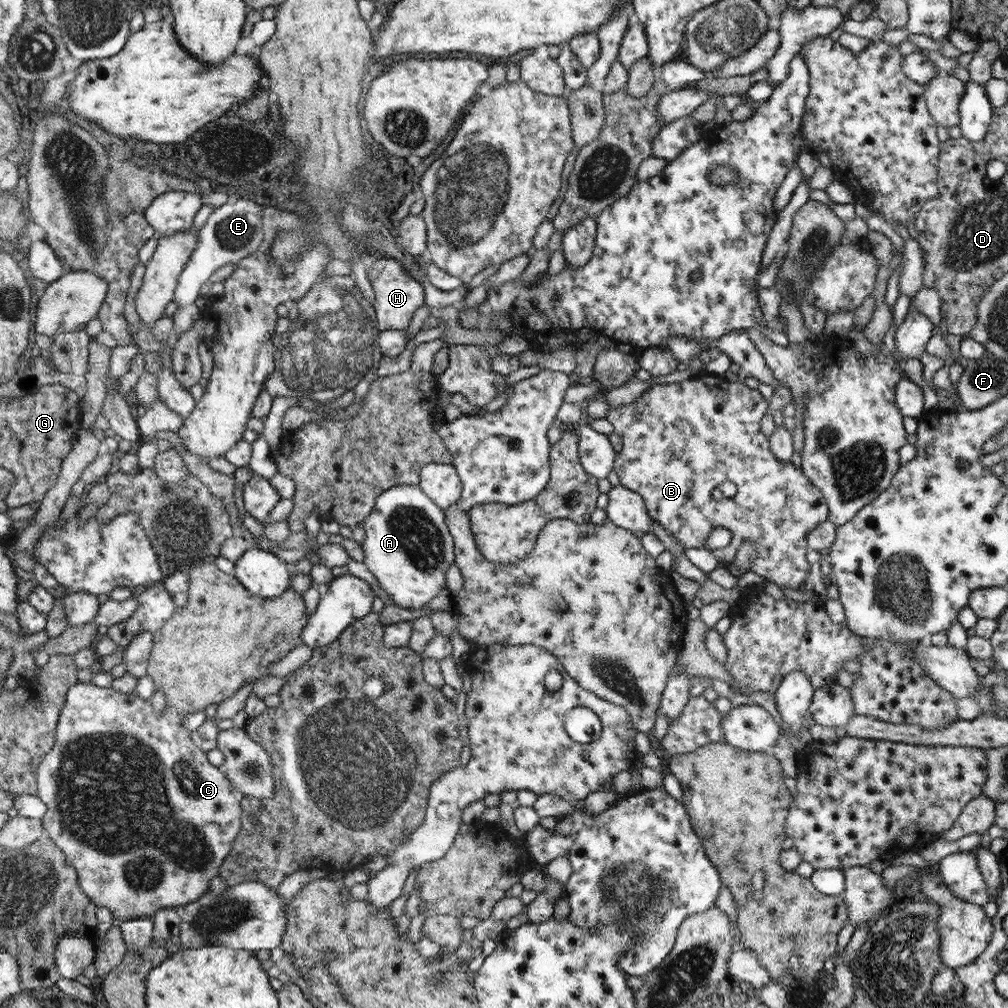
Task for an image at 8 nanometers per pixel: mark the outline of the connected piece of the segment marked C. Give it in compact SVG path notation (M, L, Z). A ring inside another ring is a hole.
M93 682L78 683L68 693L67 703L59 723L56 746L44 759L43 764L39 766L38 795L49 806L49 811L43 819L48 830L47 837L56 841L56 844L66 851L71 864L76 867L76 870L79 870L80 882L90 898L93 898L93 901L99 906L109 908L116 918L123 921L151 917L162 907L176 907L178 904L184 906L184 904L198 900L206 892L210 880L214 876L218 876L220 864L224 862L224 858L232 850L232 842L236 840L236 836L240 832L240 824L242 824L240 822L240 814L242 814L240 796L238 796L235 787L231 785L231 779L222 774L216 766L212 766L206 758L206 752L202 752L192 743L191 732L186 730L182 724L184 719L185 716L168 708L168 706L163 711L156 711L151 698L140 698L140 693L136 691L125 694L114 690L113 687L104 688Z

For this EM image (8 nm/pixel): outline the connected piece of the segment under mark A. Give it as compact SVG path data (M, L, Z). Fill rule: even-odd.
M418 485L392 486L380 493L363 525L366 534L362 545L365 556L363 563L379 582L380 588L392 597L393 604L420 609L447 586L447 573L454 562L453 536L450 536L451 532L448 532L448 526L444 524L442 507L428 498L427 493Z

